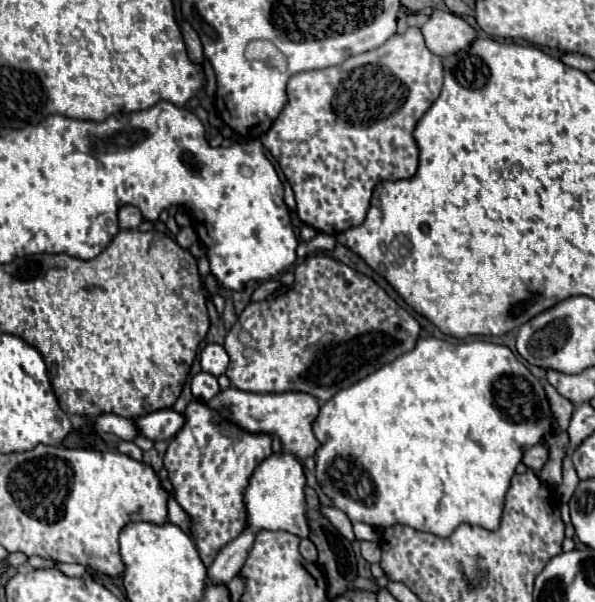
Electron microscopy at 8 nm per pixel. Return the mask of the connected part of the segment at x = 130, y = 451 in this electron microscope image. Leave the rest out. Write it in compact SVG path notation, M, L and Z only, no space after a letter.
M120 441L118 443L118 451L128 455L128 457L132 457L132 459L136 459L136 461L142 461L142 449L132 441Z

